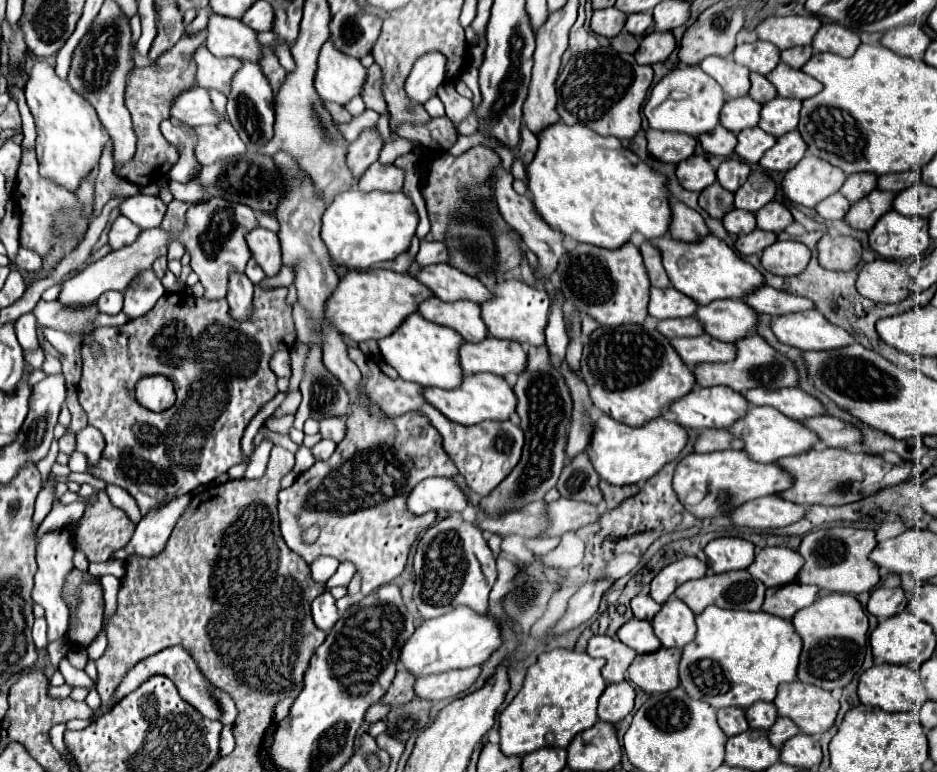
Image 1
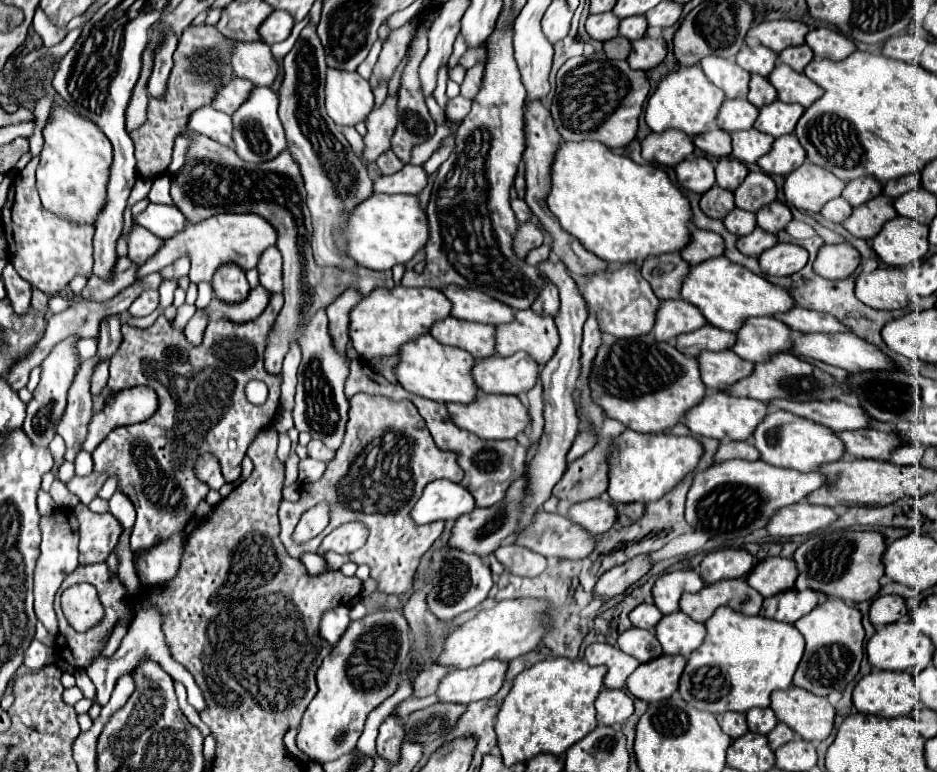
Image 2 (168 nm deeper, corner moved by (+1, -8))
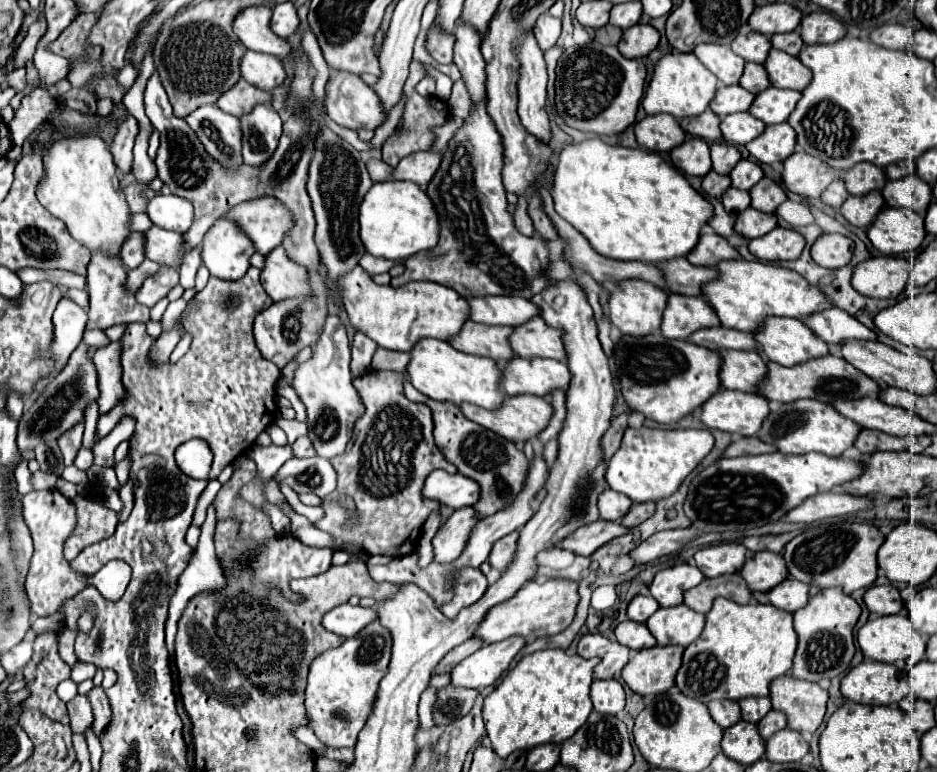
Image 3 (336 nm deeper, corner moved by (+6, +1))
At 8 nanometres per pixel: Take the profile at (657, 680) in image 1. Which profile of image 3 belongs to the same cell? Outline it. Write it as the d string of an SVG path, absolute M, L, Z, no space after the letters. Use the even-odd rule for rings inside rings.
M650 647L634 653L622 669L624 683L638 695L666 693L674 685L684 647Z

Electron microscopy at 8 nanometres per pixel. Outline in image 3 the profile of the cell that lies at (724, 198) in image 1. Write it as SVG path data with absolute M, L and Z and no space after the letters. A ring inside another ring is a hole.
M710 171L704 181L702 181L702 189L710 195L710 197L722 197L722 193L730 187L730 177L728 175L720 175Z

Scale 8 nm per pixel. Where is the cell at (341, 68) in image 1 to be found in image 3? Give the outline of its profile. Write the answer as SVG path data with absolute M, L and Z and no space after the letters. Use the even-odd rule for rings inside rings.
M332 73L326 87L326 111L334 123L352 131L358 131L358 129L374 131L386 121L386 113L382 109L380 97L376 97L374 89L368 87L358 75L352 75L352 73Z

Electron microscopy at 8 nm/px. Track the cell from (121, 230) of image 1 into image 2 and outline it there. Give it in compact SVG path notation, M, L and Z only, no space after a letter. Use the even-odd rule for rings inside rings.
M133 224L131 230L127 232L127 256L133 262L145 262L149 256L153 256L157 252L157 248L163 244L161 238L157 238L155 234L151 234L149 230L145 230L139 224Z

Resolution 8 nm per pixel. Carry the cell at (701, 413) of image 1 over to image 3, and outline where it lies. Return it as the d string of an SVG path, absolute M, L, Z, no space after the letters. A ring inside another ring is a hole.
M720 389L710 401L702 405L702 423L708 429L728 431L740 437L752 437L768 417L768 399L754 393Z

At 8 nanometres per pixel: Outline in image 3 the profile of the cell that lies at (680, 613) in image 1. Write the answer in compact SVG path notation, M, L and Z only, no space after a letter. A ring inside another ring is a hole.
M660 607L648 621L650 633L656 637L658 645L682 645L688 647L704 629L704 615L692 611L690 607Z

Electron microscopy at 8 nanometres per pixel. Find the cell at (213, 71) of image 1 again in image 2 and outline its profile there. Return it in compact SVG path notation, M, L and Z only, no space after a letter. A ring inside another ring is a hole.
M231 76L231 80L227 84L223 84L217 92L215 98L211 102L211 106L215 110L221 110L225 114L233 114L237 110L237 106L243 104L243 100L247 98L247 94L251 92L253 82L247 82L245 78L235 78Z

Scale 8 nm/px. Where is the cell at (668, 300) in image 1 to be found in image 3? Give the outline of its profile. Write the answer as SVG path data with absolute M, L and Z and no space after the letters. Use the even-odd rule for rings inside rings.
M670 295L662 317L662 335L666 339L688 339L698 329L718 327L718 315L704 297Z

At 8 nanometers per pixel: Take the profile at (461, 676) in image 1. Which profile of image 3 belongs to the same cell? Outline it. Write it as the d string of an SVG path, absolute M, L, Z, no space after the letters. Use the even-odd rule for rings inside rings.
M510 637L494 645L484 645L452 669L452 685L470 689L484 689L494 685L524 645L524 637Z

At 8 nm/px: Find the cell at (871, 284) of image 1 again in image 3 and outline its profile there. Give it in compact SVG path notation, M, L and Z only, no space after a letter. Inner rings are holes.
M870 257L854 267L852 287L874 299L898 297L908 281L910 263L902 257Z

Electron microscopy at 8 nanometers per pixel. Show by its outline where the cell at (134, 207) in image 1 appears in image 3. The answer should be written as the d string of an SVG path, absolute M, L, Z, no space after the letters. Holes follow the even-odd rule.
M156 195L148 203L148 217L162 229L186 233L194 221L194 209L190 201L178 195Z

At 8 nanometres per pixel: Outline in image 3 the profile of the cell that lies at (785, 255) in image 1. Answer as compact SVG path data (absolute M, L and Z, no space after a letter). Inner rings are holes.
M776 227L770 233L754 239L748 249L756 259L764 261L790 261L798 259L804 249L804 237L794 229Z

